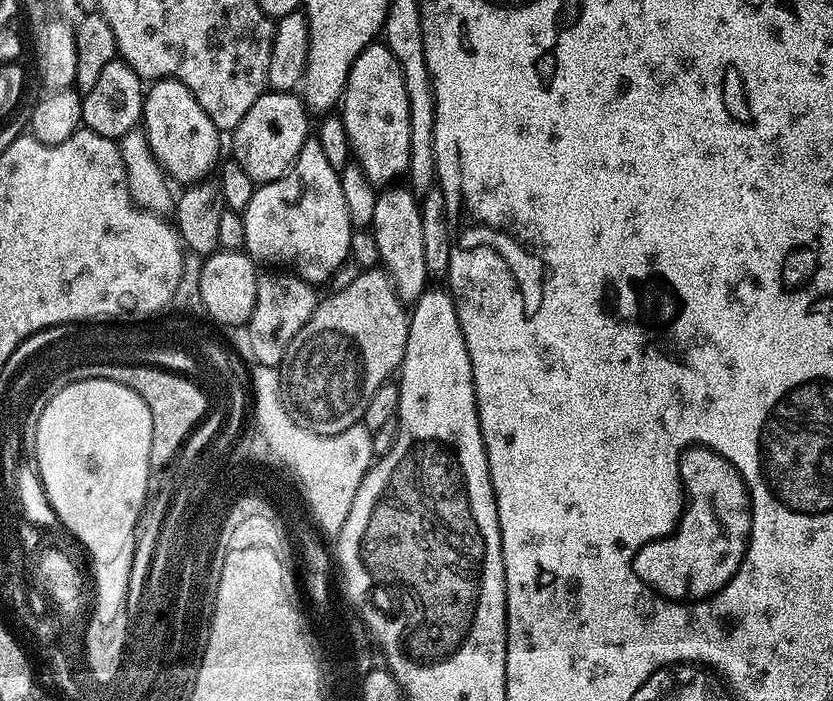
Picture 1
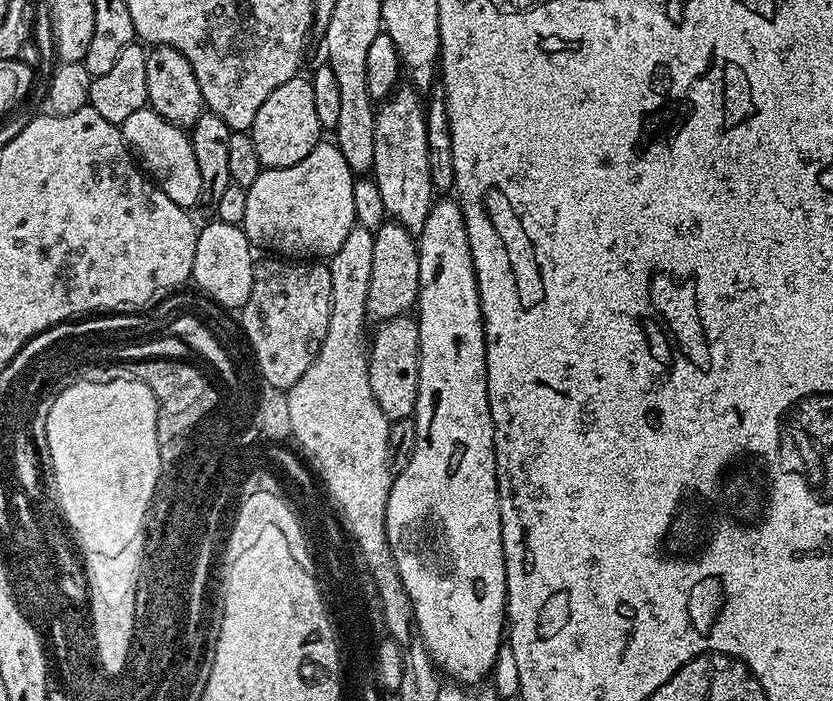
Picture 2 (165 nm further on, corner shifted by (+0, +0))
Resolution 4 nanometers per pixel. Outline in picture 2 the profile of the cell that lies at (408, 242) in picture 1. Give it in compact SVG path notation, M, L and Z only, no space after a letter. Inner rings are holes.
M411 86L397 87L381 104L374 126L371 175L382 193L385 213L407 232L419 234L434 203L430 158L426 155L426 104L421 93Z

